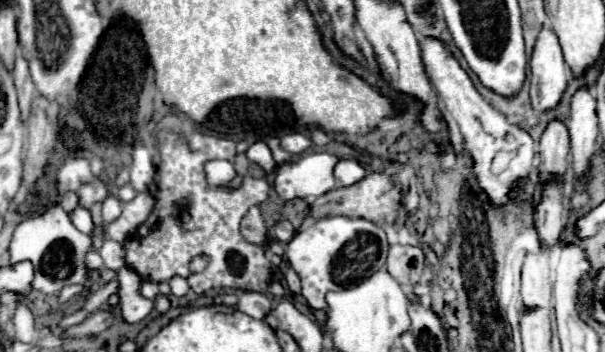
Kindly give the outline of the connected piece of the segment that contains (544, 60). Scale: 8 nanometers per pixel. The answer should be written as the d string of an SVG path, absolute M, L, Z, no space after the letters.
M542 27L542 31L538 33L530 59L530 69L532 69L532 87L530 87L532 107L536 111L556 107L566 89L570 69L564 61L562 47L552 27Z

